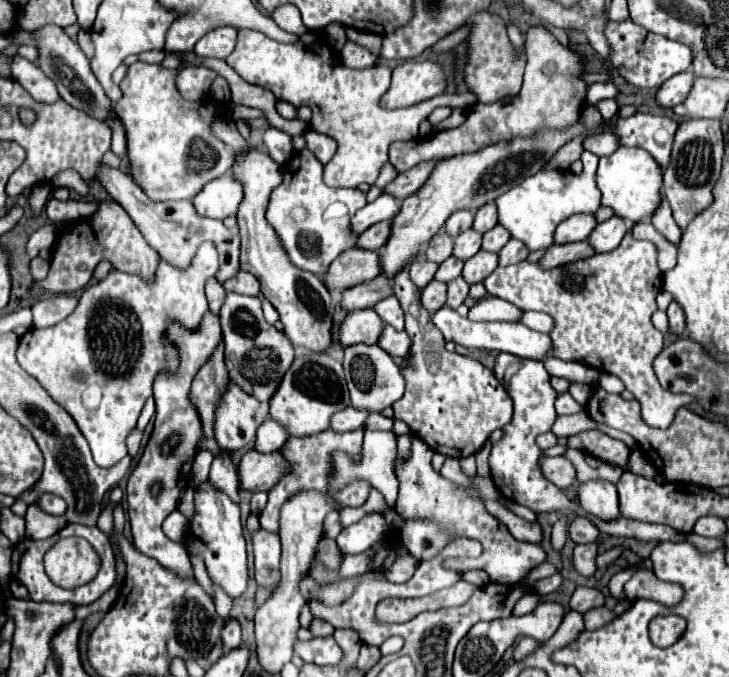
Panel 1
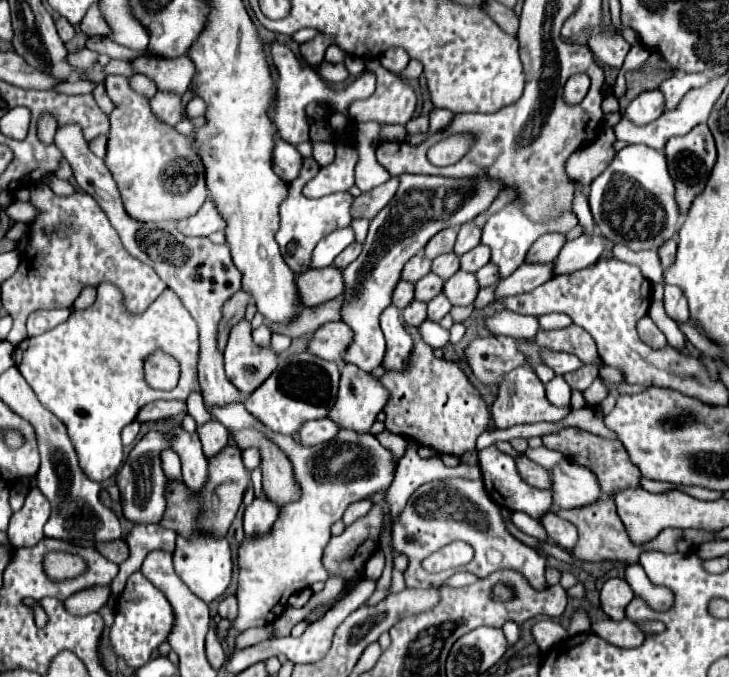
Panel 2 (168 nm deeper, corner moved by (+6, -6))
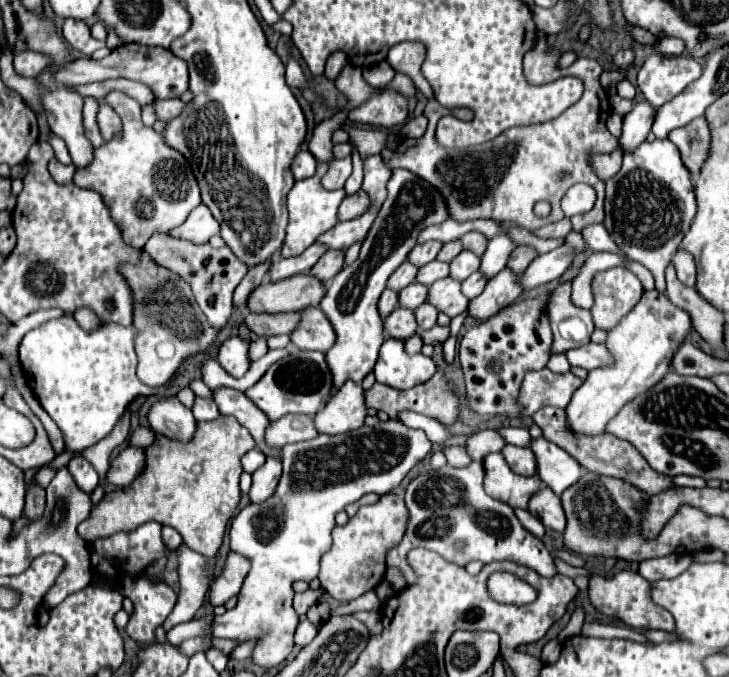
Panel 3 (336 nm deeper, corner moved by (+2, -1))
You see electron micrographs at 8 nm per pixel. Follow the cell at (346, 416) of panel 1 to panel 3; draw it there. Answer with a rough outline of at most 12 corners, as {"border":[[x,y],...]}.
{"border":[[284,415],[270,423],[266,443],[284,447],[310,441],[318,431],[312,415]]}

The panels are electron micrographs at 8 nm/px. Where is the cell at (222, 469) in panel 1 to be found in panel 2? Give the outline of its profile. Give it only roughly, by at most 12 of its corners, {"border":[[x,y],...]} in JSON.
{"border":[[218,420],[198,426],[206,458],[228,444],[228,430]]}

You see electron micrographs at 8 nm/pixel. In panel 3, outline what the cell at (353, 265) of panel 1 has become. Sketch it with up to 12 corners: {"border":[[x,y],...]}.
{"border":[[300,273],[256,287],[254,313],[318,307],[324,283]]}

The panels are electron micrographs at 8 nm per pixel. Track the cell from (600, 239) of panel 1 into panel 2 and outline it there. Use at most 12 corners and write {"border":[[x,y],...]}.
{"border":[[600,234],[578,236],[562,246],[554,276],[588,268],[604,244]]}

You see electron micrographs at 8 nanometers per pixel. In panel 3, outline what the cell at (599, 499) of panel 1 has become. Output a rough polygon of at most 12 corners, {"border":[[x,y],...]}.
{"border":[[544,437],[532,439],[540,479],[556,495],[584,469]]}

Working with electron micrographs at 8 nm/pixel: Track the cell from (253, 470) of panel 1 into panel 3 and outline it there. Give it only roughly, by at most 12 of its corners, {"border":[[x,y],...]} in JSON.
{"border":[[232,417],[158,435],[144,475],[80,523],[92,543],[146,521],[218,553],[254,439]]}

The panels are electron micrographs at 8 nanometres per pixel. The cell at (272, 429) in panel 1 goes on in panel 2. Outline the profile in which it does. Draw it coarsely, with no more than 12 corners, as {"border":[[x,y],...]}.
{"border":[[246,448],[242,462],[248,472],[260,466],[258,448]]}

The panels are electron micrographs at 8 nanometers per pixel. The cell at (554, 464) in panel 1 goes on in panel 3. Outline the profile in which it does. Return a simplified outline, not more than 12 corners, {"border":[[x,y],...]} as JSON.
{"border":[[506,445],[502,449],[510,469],[536,475],[532,449]]}

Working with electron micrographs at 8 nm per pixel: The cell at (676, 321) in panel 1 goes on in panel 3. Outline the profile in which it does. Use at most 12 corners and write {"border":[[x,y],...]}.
{"border":[[678,251],[672,263],[676,265],[680,283],[694,287],[696,265],[692,255]]}

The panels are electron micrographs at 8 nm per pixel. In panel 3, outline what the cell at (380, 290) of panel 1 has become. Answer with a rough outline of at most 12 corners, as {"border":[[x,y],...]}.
{"border":[[248,313],[246,325],[256,335],[292,333],[296,313]]}

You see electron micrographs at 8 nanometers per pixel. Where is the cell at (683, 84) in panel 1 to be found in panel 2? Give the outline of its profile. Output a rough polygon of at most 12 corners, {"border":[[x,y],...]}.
{"border":[[658,90],[642,92],[624,116],[636,126],[646,126],[664,112]]}

